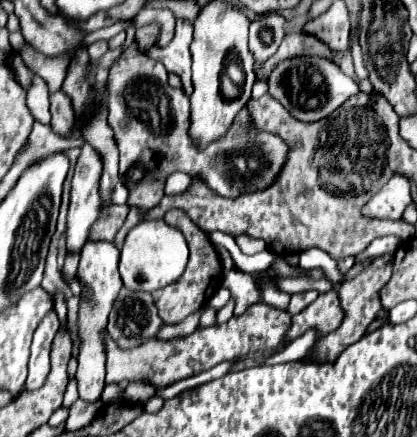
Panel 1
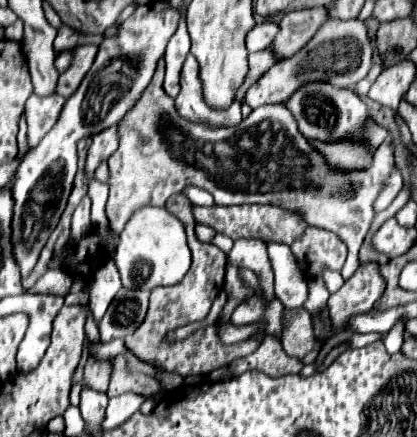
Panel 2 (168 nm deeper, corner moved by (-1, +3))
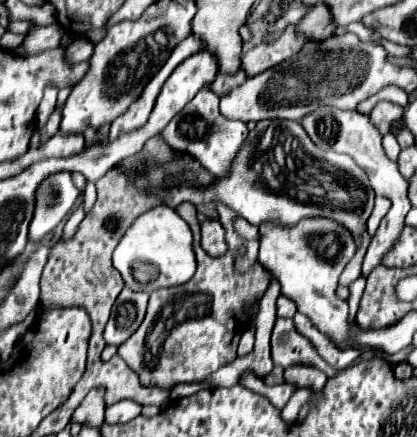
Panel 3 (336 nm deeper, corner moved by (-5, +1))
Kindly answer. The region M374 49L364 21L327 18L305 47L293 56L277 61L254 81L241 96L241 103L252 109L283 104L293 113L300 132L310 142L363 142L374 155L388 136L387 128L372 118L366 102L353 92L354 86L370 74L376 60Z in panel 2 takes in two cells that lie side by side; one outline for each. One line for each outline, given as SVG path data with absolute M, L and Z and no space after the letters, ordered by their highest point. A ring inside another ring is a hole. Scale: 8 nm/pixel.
M327 18L305 47L293 56L277 61L259 80L254 81L241 96L241 103L252 109L268 104L285 105L298 88L309 83L327 83L337 89L354 89L370 74L372 63L376 60L374 49L364 21L358 18L347 21Z
M309 83L298 88L285 103L293 113L300 132L312 143L363 142L374 155L388 136L387 128L378 124L369 114L366 102L353 89L337 89L327 83Z

